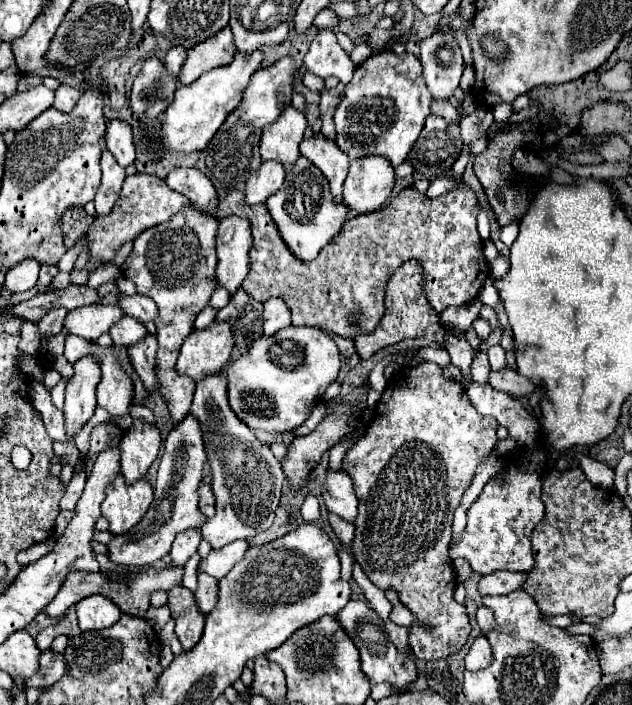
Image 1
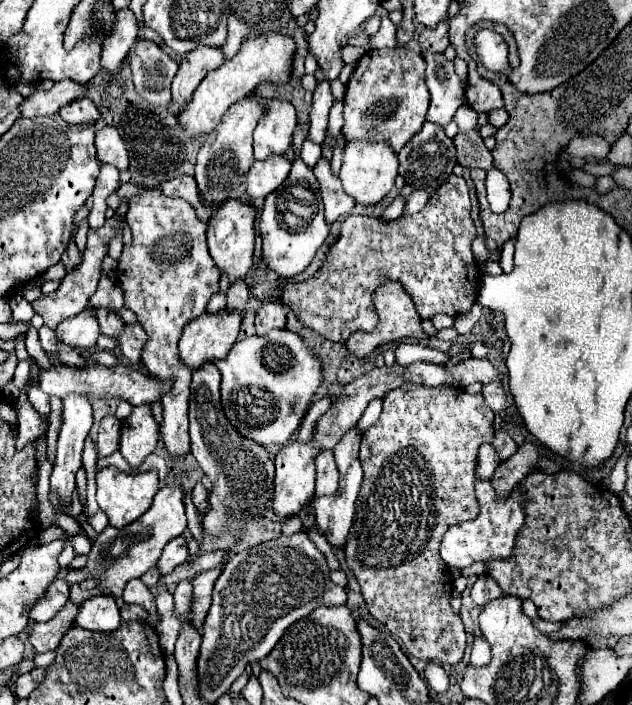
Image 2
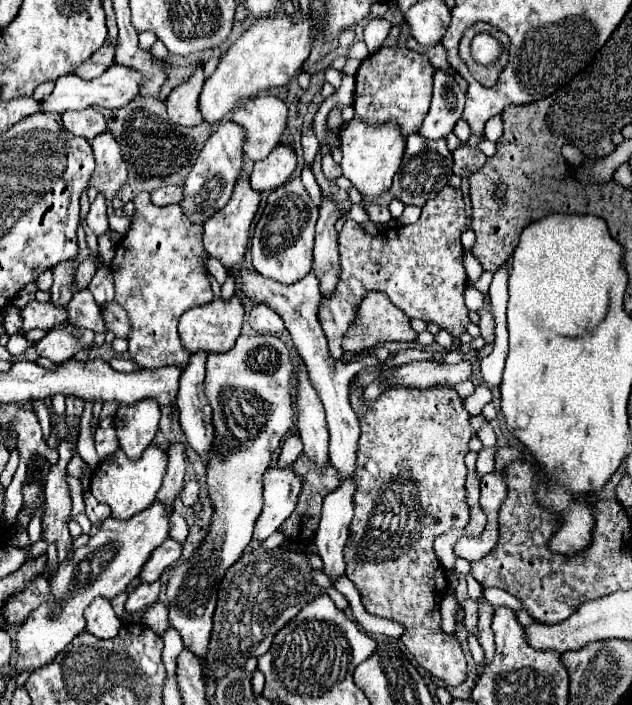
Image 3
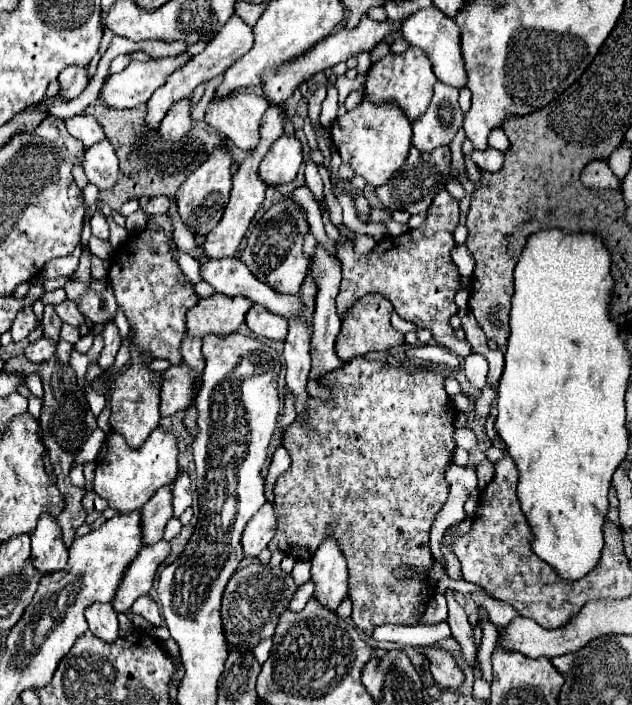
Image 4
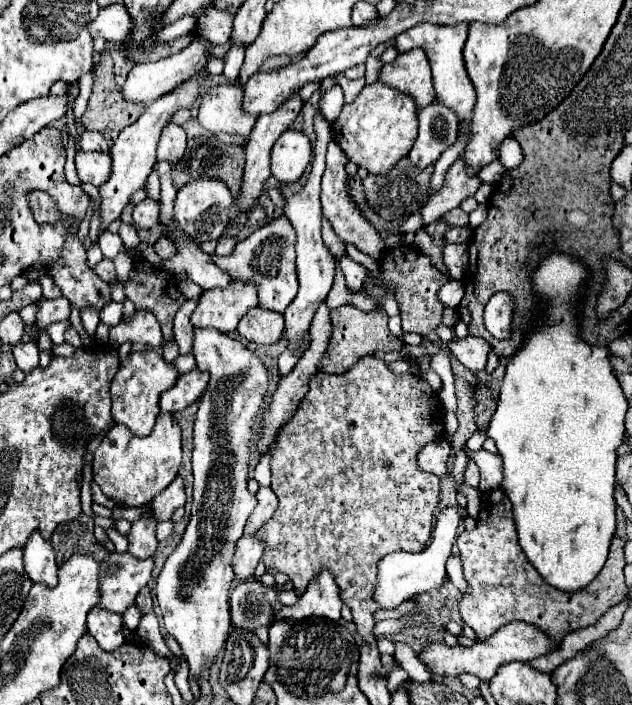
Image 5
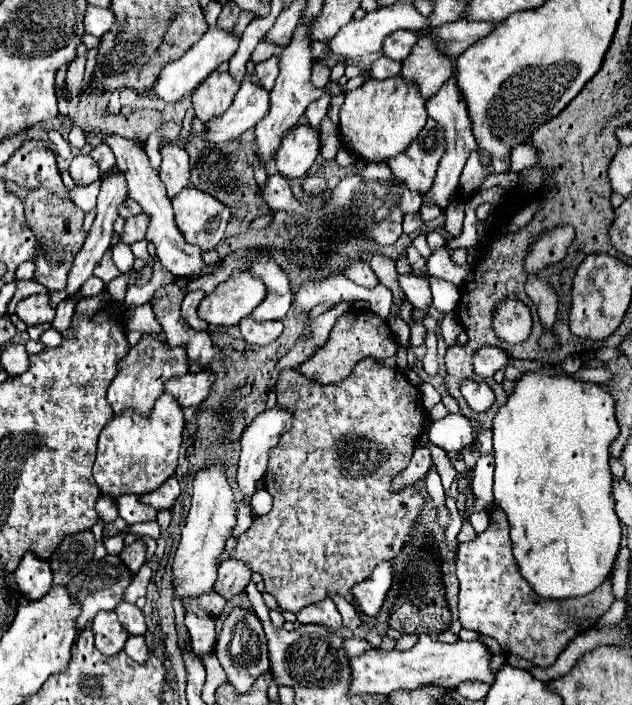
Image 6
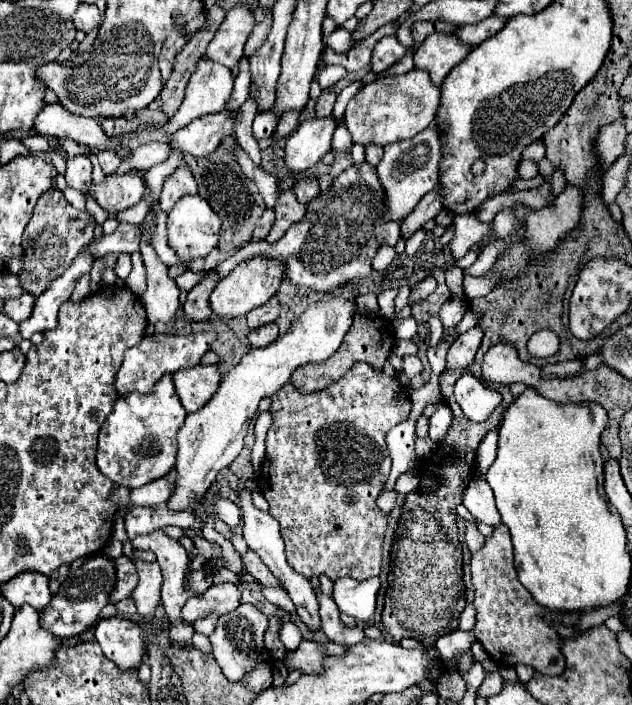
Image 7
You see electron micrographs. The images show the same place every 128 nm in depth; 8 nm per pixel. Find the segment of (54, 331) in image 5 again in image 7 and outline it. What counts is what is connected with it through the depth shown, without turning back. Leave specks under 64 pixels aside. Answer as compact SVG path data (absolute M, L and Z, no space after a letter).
M84 274L78 280L78 284L76 284L76 288L74 288L72 296L70 296L70 302L82 302L84 298L88 298L88 294L90 294L90 276Z

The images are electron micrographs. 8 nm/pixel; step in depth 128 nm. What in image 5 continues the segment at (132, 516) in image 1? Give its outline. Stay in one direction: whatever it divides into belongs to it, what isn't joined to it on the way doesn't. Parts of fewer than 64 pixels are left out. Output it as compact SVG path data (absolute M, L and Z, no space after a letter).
M158 414L156 426L150 436L138 438L126 426L116 424L108 430L106 438L94 452L94 482L102 488L104 496L128 508L146 506L156 498L176 476L182 464L180 428L172 414Z

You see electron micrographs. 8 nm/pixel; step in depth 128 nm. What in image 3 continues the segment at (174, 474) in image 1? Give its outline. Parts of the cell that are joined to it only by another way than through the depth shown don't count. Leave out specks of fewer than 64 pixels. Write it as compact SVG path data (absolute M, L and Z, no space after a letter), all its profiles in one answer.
M156 500L146 510L138 512L130 520L108 518L98 532L88 540L84 548L78 548L72 560L64 560L58 574L50 580L52 596L46 604L36 608L18 630L18 662L16 670L36 670L54 660L68 642L84 630L84 610L94 598L114 598L126 590L126 586L142 572L152 552L168 540L170 532L170 508Z

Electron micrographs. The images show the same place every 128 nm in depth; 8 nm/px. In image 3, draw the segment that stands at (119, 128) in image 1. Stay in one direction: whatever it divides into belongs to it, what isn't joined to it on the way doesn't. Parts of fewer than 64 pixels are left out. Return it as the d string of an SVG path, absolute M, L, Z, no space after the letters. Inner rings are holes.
M102 132L92 140L92 150L96 158L96 170L90 178L90 186L98 188L98 192L104 192L107 200L107 215L114 213L112 200L116 192L122 188L128 176L128 168L124 164L122 152L118 142L114 140L112 132ZM111 229L98 237L99 258L103 265L110 266L115 255L116 246L110 239Z

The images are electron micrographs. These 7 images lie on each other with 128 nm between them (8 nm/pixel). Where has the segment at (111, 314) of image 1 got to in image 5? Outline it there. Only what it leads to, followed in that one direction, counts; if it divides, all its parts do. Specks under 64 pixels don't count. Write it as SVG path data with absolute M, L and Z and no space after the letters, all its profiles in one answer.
M34 340L16 344L16 348L14 348L12 354L14 354L14 358L16 358L18 368L20 368L24 374L28 374L28 372L32 372L34 368L38 368L40 350L38 350L38 344L36 344Z

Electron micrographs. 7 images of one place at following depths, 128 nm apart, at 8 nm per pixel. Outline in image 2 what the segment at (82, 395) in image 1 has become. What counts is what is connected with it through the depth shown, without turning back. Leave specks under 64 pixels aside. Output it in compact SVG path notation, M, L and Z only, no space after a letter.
M66 396L64 398L64 422L60 428L60 438L58 438L58 454L56 454L56 462L54 462L54 470L50 476L50 484L52 490L58 492L60 496L60 504L66 504L70 500L70 494L76 486L74 476L78 472L78 468L82 466L82 450L84 450L84 440L92 428L94 422L94 412L92 406L88 402L88 396Z

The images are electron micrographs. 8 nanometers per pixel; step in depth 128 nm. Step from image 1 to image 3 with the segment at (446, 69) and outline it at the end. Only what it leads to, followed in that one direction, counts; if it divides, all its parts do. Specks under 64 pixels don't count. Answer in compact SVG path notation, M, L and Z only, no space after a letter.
M444 70L434 72L434 96L430 112L426 114L422 128L418 130L424 138L436 140L452 132L464 110L464 92Z

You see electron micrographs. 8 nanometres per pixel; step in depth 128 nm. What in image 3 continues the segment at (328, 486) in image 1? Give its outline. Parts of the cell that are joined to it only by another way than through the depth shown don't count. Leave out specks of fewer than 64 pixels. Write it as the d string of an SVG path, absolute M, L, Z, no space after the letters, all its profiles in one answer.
M306 366L298 368L298 392L296 392L296 408L298 408L298 434L304 442L304 454L318 466L326 468L328 460L328 426L326 412L320 402L320 396L314 392Z

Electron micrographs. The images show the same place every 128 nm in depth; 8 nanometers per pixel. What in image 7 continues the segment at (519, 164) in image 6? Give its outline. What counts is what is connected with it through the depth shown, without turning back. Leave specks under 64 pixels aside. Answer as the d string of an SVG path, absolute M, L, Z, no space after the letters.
M538 140L538 142L532 142L528 148L524 148L522 152L522 160L532 160L532 162L540 162L544 158L544 144Z

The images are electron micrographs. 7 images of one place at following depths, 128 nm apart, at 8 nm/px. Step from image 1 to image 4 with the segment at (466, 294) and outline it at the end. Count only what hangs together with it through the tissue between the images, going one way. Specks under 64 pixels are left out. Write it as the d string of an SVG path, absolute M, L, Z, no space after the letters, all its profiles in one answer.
M440 190L428 208L428 216L422 226L412 232L404 232L400 236L384 236L368 254L360 254L354 250L352 240L336 242L336 254L342 262L342 284L338 294L338 316L344 318L350 306L368 292L378 292L392 302L398 310L398 316L418 324L418 328L428 328L436 342L448 348L452 354L466 358L470 354L468 342L460 342L450 326L450 318L458 312L454 302L456 292L460 290L460 274L456 264L452 262L454 230L460 220L458 200L448 194L448 190Z

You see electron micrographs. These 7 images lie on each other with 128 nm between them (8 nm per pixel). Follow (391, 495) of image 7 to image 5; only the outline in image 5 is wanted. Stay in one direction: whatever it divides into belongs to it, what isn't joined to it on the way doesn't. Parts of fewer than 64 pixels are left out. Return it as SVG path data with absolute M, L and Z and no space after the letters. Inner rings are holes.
M432 442L428 446L424 446L418 454L418 464L422 470L432 472L440 478L448 476L448 444L440 444L440 442ZM438 448L444 448L438 452Z

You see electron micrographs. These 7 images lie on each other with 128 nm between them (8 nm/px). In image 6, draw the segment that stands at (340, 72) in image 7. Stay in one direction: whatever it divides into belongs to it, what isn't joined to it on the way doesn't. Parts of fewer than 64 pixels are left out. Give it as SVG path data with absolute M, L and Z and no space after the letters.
M314 66L312 70L312 84L314 88L324 88L328 84L328 76L330 76L330 70L322 68L322 66Z

